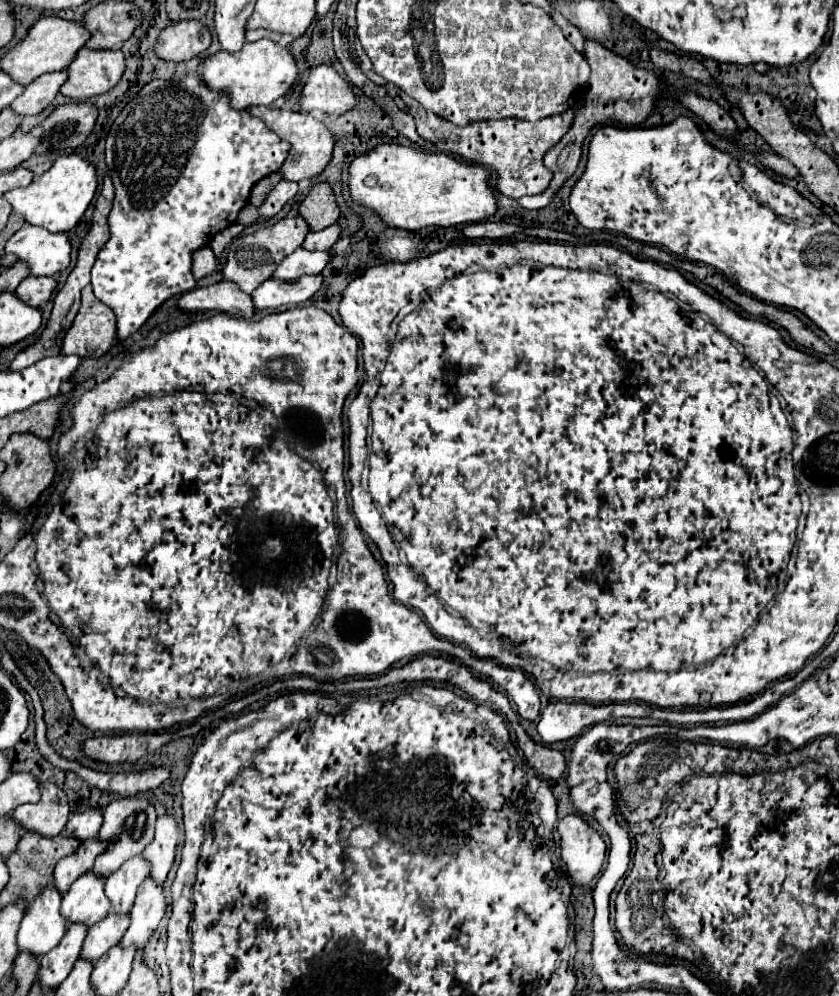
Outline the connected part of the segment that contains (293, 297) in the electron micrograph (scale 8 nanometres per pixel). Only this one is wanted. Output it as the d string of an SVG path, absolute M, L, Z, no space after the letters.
M303 275L295 281L263 281L253 293L253 305L257 309L275 309L281 305L301 305L313 293L319 291L323 277L321 275Z

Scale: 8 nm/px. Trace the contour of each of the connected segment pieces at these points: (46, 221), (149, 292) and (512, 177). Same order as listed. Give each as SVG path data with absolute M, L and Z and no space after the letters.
M63 155L53 163L53 167L47 173L35 177L31 185L7 191L5 199L11 203L13 213L23 215L23 219L29 225L43 227L49 233L67 233L79 223L81 215L95 197L95 191L97 191L95 167L83 161L79 155Z
M189 73L187 77L183 77L181 81L163 81L163 79L155 79L151 83L147 83L127 105L125 109L119 113L119 117L113 121L111 131L107 135L107 167L109 167L109 175L113 179L115 185L115 203L113 209L109 213L109 239L103 245L103 249L99 251L95 265L91 269L91 285L93 285L93 293L99 301L103 301L107 307L111 307L111 311L117 317L117 337L119 339L127 339L131 333L135 333L147 319L149 315L169 297L177 295L177 293L187 293L195 287L193 275L191 275L191 253L203 245L211 243L211 237L217 231L217 223L219 229L225 229L227 225L235 223L237 213L245 207L245 203L249 201L249 191L251 187L275 173L279 169L279 165L285 161L289 149L287 143L283 143L275 133L271 133L267 127L263 127L263 121L251 117L247 111L235 111L227 105L227 97L223 97L223 93L211 93L201 81L199 81L199 73Z
M569 109L569 113L563 115L551 115L545 119L539 119L535 123L531 121L519 121L519 119L501 119L501 121L475 121L475 137L423 137L425 141L429 141L433 145L433 151L441 151L441 153L451 153L461 157L463 161L469 161L473 165L483 165L491 171L497 173L497 183L495 189L501 195L507 197L523 197L523 195L537 195L541 193L549 181L551 181L551 171L543 165L543 155L565 135L565 129L569 127L573 117L573 109Z

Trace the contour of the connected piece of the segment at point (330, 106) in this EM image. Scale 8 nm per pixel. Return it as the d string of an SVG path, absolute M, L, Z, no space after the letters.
M319 65L309 73L309 79L299 95L299 107L305 113L319 111L341 115L355 107L351 85L329 65Z

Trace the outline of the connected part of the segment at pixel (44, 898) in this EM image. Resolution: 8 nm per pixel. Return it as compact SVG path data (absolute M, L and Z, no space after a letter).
M51 883L33 901L33 905L21 921L21 929L17 935L19 951L29 951L35 959L41 959L61 941L67 925L63 925L59 907L61 895Z

